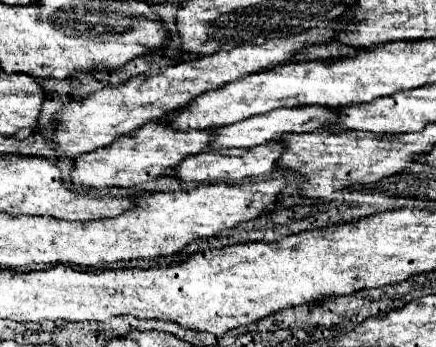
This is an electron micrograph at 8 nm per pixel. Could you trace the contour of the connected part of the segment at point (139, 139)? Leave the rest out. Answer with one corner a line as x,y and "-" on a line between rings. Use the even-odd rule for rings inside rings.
149,122
139,130
129,132
123,138
117,138
109,146
97,148
87,154
79,154
73,160
71,182
81,186
83,190
89,188
131,188
135,184
143,184
147,180
155,180
165,176
177,162
183,162
191,154
205,152
205,142
213,138
213,130
191,130
191,132
177,132
165,122

